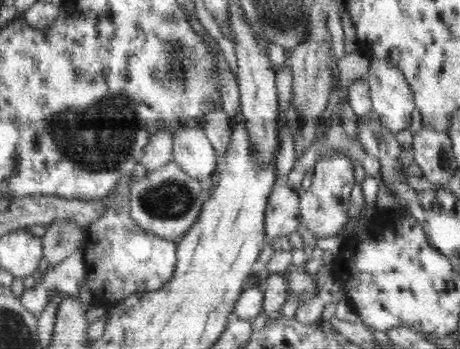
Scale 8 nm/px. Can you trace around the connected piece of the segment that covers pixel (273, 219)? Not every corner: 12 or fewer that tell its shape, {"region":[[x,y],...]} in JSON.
{"region":[[276,182],[264,234],[289,236],[300,226],[299,194]]}

